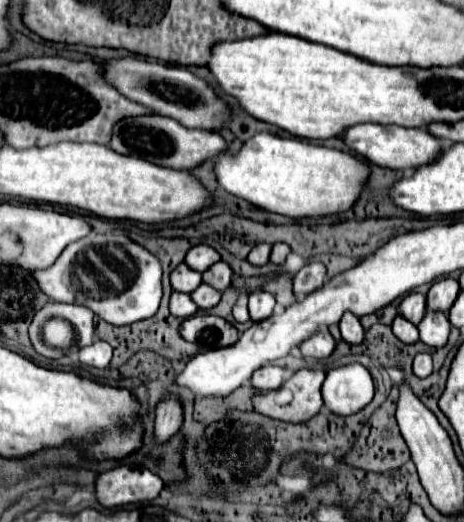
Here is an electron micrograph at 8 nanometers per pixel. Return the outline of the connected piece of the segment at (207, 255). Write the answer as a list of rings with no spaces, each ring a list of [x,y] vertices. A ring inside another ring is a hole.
[[[199,244],[199,246],[193,246],[187,256],[185,256],[185,264],[189,268],[193,268],[195,272],[205,272],[209,266],[213,266],[217,260],[221,260],[221,256],[209,248],[207,244]]]

